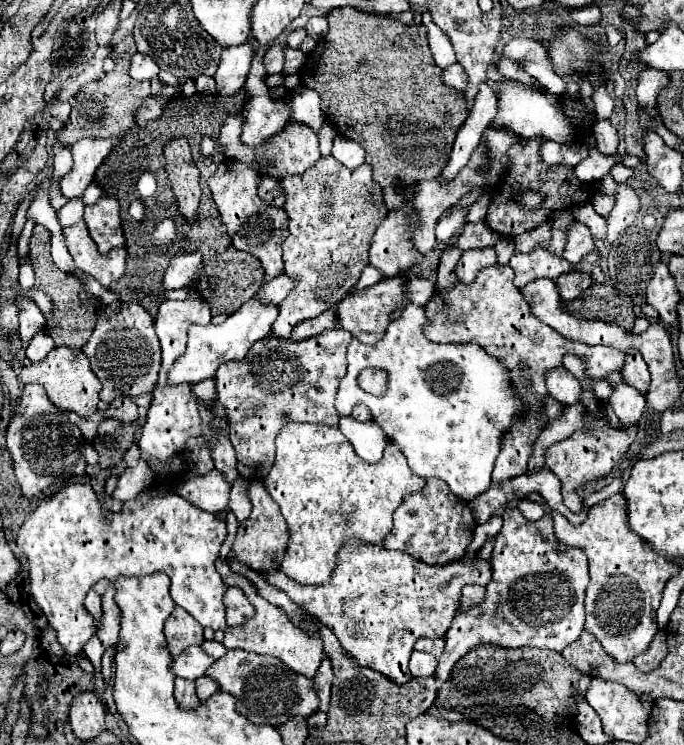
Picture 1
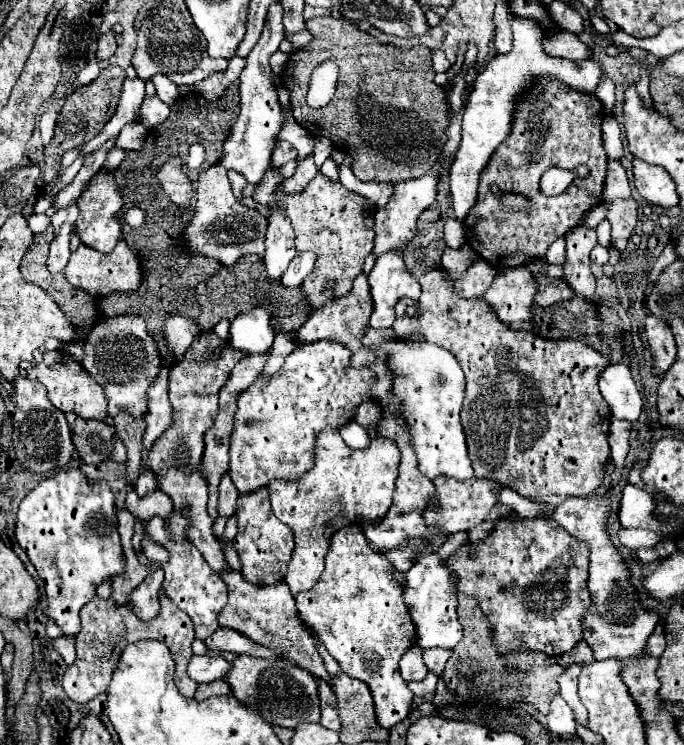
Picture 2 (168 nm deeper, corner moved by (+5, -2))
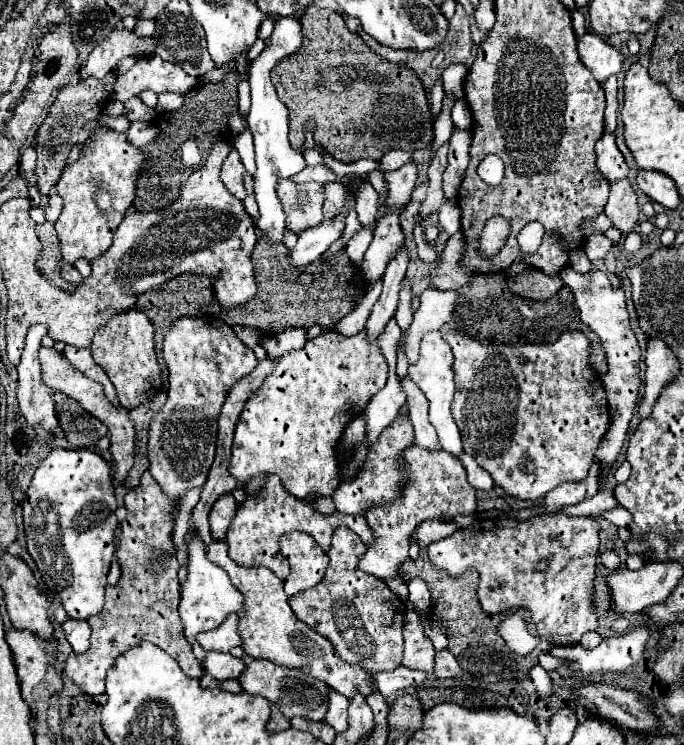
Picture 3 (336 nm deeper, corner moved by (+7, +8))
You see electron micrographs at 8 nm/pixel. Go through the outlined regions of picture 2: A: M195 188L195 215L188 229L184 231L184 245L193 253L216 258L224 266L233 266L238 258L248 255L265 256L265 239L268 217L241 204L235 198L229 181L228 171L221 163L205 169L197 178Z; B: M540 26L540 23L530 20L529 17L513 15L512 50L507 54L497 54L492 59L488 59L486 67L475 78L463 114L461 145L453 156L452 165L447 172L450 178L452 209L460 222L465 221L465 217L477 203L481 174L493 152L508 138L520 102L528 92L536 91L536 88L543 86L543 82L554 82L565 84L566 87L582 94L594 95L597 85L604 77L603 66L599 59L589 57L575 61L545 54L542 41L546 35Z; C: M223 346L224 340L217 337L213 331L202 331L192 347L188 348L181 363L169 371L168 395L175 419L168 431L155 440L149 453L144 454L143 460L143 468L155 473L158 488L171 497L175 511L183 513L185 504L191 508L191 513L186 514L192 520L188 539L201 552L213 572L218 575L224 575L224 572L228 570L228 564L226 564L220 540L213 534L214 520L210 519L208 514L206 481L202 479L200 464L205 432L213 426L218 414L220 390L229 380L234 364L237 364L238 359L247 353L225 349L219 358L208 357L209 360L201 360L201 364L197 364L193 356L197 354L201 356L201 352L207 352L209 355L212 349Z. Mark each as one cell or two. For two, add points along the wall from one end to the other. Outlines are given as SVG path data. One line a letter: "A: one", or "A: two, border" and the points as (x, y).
A: one
B: one
C: one

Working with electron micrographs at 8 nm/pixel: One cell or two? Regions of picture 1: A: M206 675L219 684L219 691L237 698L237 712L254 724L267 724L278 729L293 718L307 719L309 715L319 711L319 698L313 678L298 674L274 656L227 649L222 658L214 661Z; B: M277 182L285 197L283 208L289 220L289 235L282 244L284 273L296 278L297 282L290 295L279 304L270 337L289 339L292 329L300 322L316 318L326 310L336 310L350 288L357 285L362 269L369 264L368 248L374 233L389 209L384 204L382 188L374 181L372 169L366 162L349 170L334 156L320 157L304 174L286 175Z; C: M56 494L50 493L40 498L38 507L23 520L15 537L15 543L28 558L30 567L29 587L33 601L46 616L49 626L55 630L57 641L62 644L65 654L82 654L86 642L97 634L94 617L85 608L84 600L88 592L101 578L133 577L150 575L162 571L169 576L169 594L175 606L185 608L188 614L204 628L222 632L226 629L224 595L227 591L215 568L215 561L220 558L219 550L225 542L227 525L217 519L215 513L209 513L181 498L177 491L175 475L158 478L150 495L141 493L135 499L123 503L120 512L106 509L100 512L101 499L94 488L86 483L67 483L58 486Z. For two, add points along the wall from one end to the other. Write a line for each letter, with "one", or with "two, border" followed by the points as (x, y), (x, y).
A: one
B: one
C: one

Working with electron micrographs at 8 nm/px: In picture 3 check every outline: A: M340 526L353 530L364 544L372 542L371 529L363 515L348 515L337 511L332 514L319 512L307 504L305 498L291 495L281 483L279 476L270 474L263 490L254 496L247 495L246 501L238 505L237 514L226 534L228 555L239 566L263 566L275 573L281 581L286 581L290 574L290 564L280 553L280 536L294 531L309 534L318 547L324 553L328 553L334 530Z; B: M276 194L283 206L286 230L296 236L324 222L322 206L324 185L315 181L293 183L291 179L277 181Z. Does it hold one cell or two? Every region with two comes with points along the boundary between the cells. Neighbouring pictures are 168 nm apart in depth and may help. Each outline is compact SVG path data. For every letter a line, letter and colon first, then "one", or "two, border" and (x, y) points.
A: one
B: one

